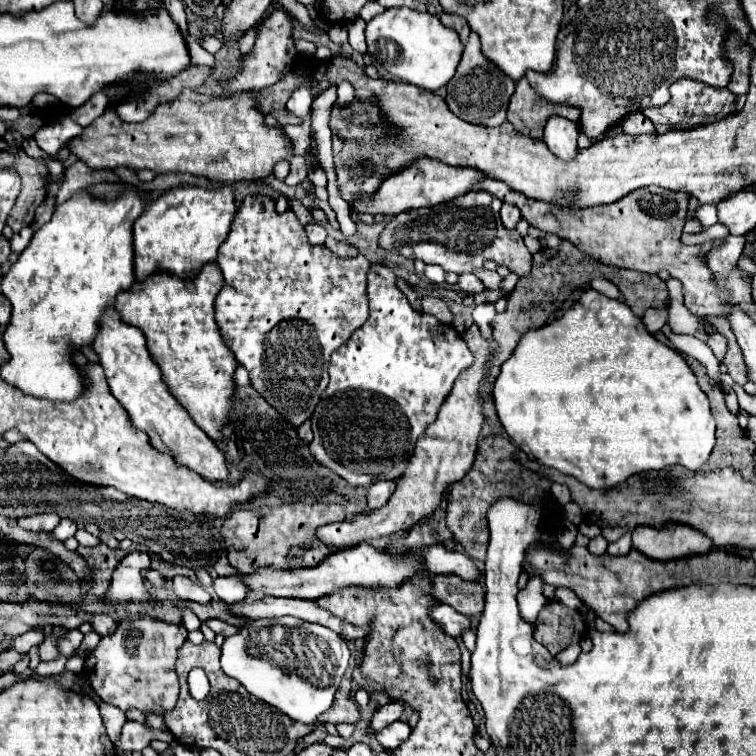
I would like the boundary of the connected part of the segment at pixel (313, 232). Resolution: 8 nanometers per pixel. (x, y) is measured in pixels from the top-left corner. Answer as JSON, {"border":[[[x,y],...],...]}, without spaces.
{"border":[[[310,224],[310,226],[306,226],[306,234],[308,234],[308,240],[312,244],[324,244],[324,240],[328,236],[328,232],[326,232],[326,228],[322,224]]]}

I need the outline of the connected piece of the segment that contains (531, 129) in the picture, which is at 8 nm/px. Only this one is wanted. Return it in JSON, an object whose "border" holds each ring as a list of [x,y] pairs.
{"border":[[[520,78],[516,84],[516,90],[510,98],[508,106],[508,120],[526,136],[542,138],[542,128],[546,124],[546,118],[550,116],[564,116],[572,122],[578,122],[580,110],[566,104],[552,104],[546,102],[540,94],[532,90],[532,86],[526,82],[526,78]]]}

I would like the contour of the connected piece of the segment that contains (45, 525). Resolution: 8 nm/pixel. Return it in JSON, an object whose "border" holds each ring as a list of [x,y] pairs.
{"border":[[[36,514],[36,516],[26,516],[20,518],[20,526],[26,530],[34,530],[34,532],[52,532],[60,522],[58,514]]]}

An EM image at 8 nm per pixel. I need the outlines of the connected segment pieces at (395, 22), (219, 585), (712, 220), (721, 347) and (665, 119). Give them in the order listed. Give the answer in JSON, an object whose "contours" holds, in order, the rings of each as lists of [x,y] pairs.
{"contours":[[[[390,8],[368,22],[366,44],[370,56],[374,56],[392,76],[430,92],[440,90],[452,80],[464,52],[464,44],[456,30],[446,28],[436,14],[414,12],[412,8]]],[[[232,574],[232,576],[220,576],[218,580],[214,580],[214,590],[218,592],[220,600],[226,604],[236,604],[242,602],[248,596],[248,588],[242,582],[240,576]]],[[[704,204],[704,206],[700,206],[700,210],[696,212],[696,218],[704,224],[704,226],[712,226],[712,224],[716,224],[716,206],[708,206],[708,204]]],[[[714,332],[714,334],[710,334],[710,338],[708,338],[706,344],[710,346],[710,350],[712,350],[714,356],[718,358],[718,362],[722,362],[722,360],[724,360],[724,354],[726,354],[726,338],[724,338],[722,334]]],[[[682,78],[670,86],[670,94],[672,94],[670,102],[664,104],[662,108],[646,108],[644,110],[644,116],[648,116],[652,120],[658,134],[664,134],[668,130],[690,130],[690,128],[706,126],[710,122],[716,122],[716,120],[736,114],[736,96],[730,94],[728,88],[718,90],[718,88],[706,86],[702,82]]]]}

